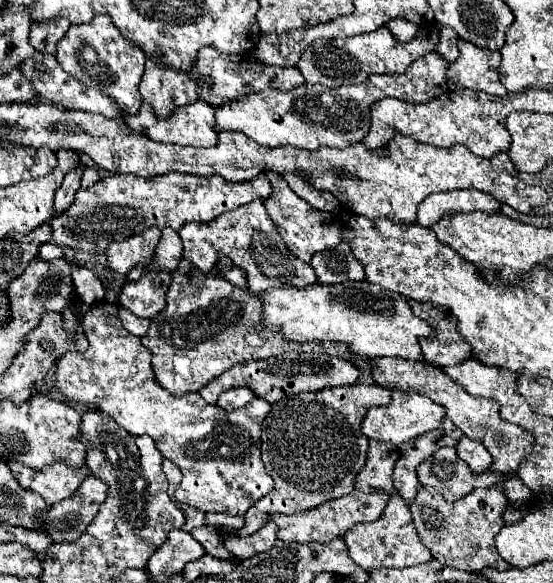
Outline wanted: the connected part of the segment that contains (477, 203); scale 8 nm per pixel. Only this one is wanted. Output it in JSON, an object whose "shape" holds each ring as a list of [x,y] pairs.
{"shape":[[[449,191],[433,193],[419,204],[416,222],[421,227],[433,227],[449,213],[501,213],[501,203],[481,191]]]}

